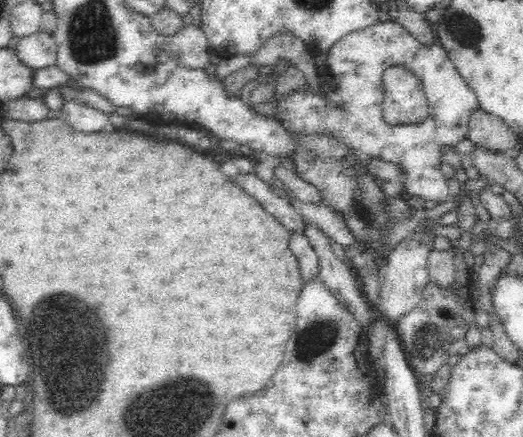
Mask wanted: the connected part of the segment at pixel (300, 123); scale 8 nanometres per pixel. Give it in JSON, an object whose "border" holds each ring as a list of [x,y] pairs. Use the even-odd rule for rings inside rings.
{"border":[[[390,19],[350,31],[347,35],[343,35],[323,57],[325,63],[322,69],[317,67],[319,87],[311,89],[309,85],[303,85],[289,91],[283,99],[273,100],[271,105],[275,107],[275,111],[272,118],[278,121],[290,136],[332,137],[346,149],[353,149],[360,157],[392,163],[399,174],[397,182],[409,195],[410,200],[423,198],[424,201],[436,201],[437,204],[445,203],[448,197],[448,180],[441,168],[443,153],[455,149],[457,143],[469,135],[469,120],[472,119],[473,113],[480,109],[473,88],[455,68],[448,57],[448,52],[437,42],[429,45],[420,43],[417,37],[399,22]],[[398,66],[414,74],[422,84],[428,100],[428,117],[422,122],[391,125],[383,120],[384,74],[389,67]]]}

